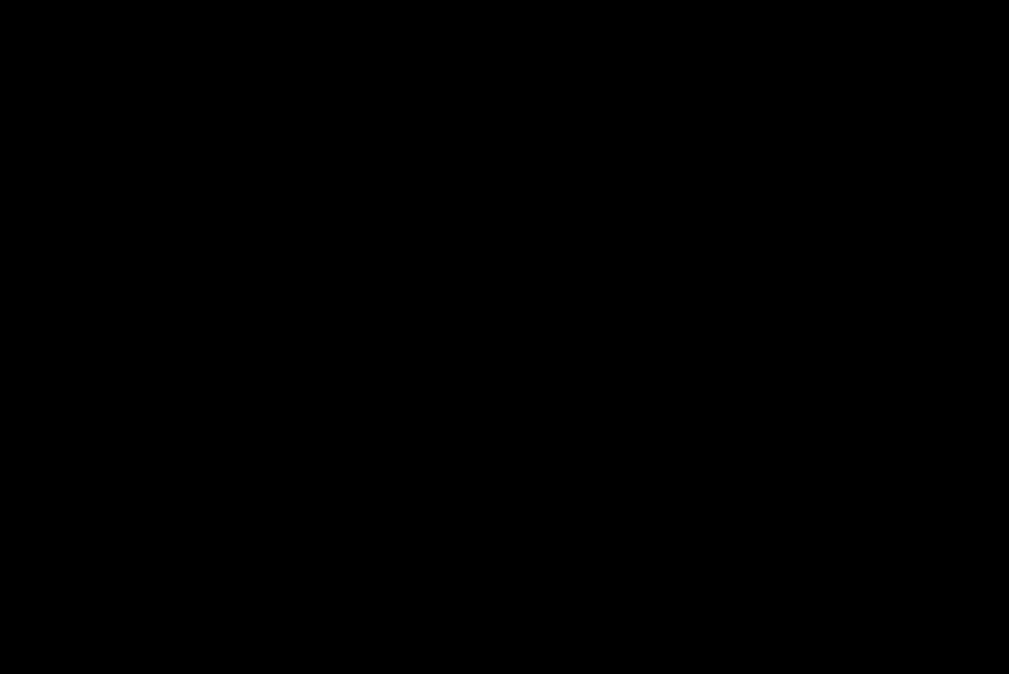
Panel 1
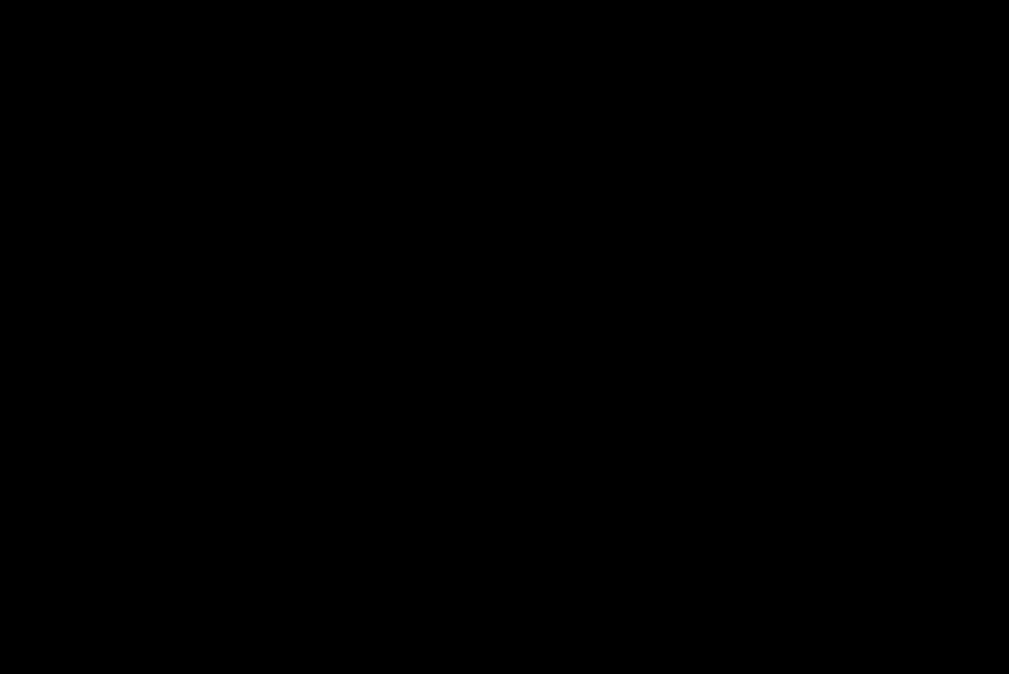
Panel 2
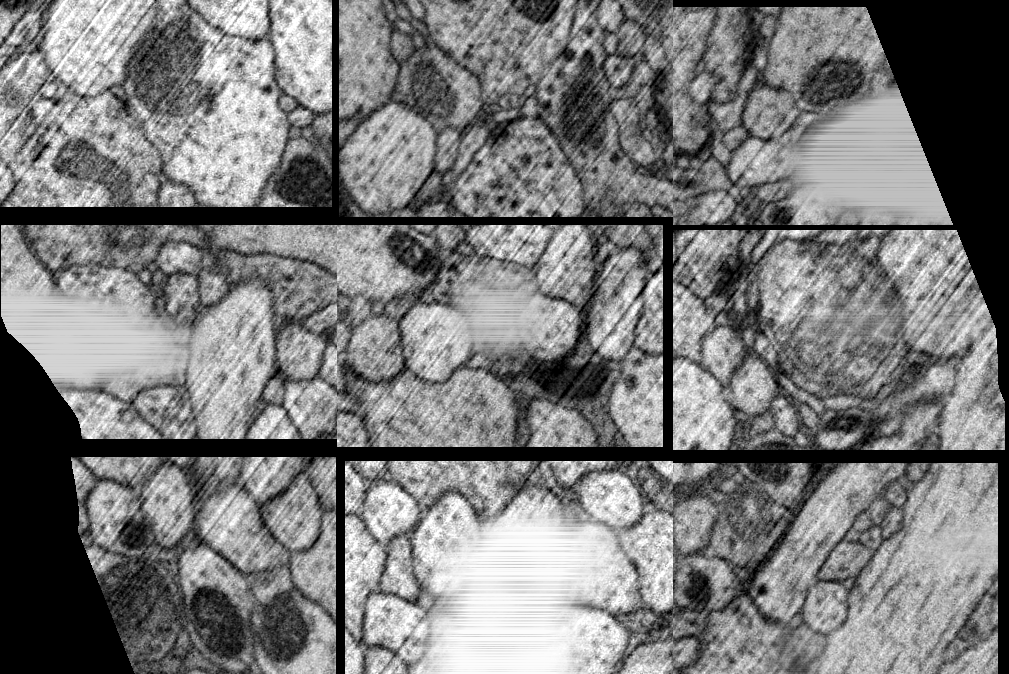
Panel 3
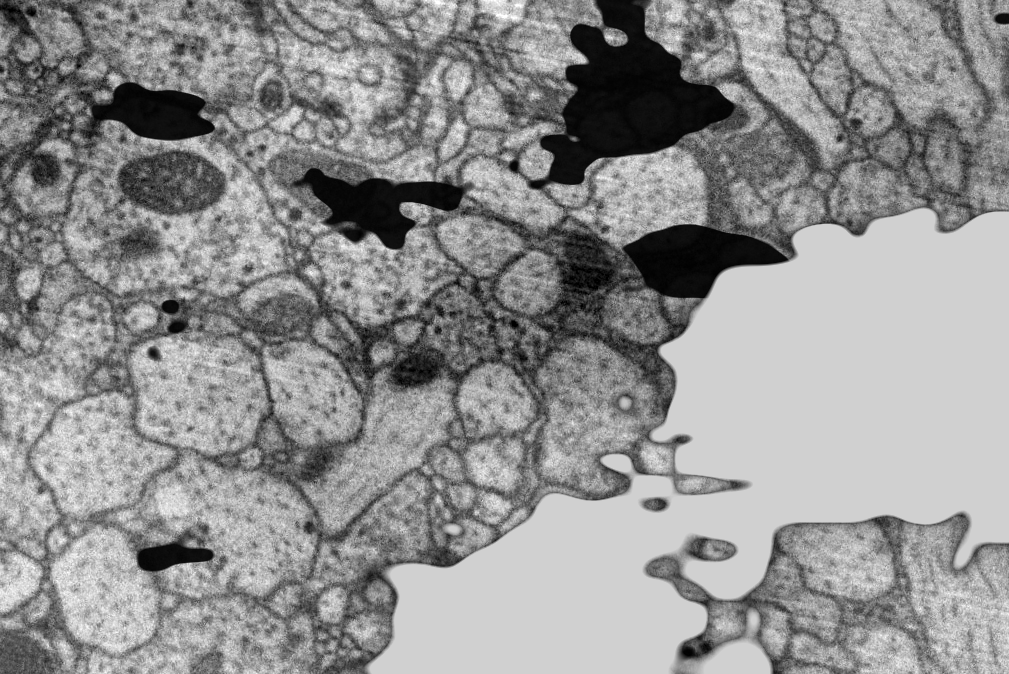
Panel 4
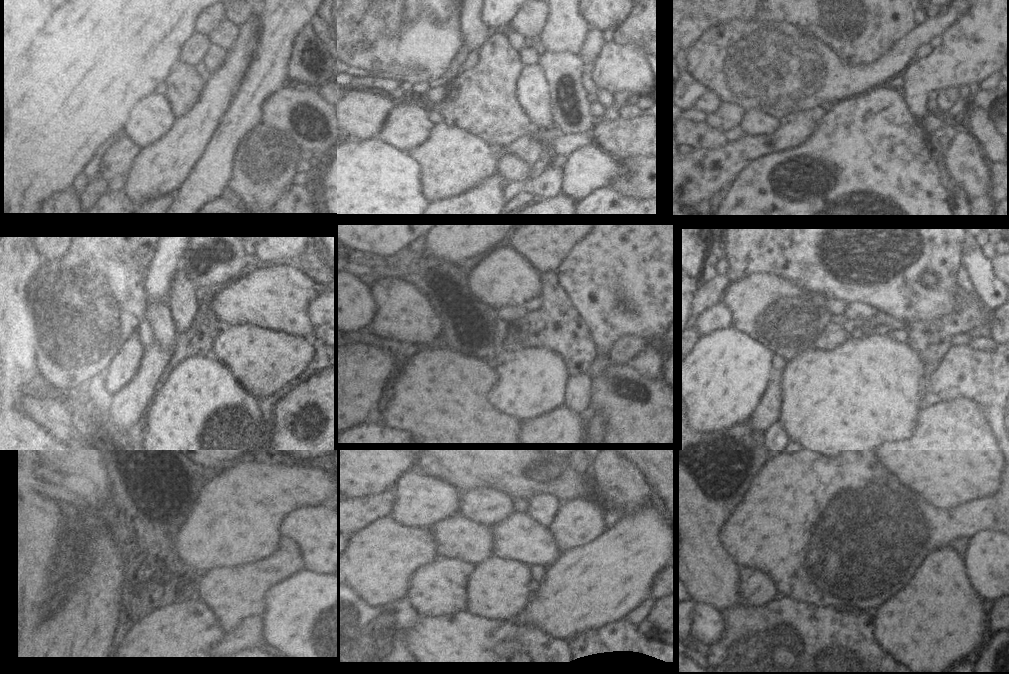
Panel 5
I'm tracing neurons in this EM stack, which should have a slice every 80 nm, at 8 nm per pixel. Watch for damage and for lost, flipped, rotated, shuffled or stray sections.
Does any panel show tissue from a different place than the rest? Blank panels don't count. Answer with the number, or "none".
none

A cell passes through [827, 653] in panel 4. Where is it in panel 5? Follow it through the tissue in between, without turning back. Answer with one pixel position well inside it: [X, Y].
[250, 633]

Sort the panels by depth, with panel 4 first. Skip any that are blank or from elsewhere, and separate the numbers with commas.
4, 3, 5

